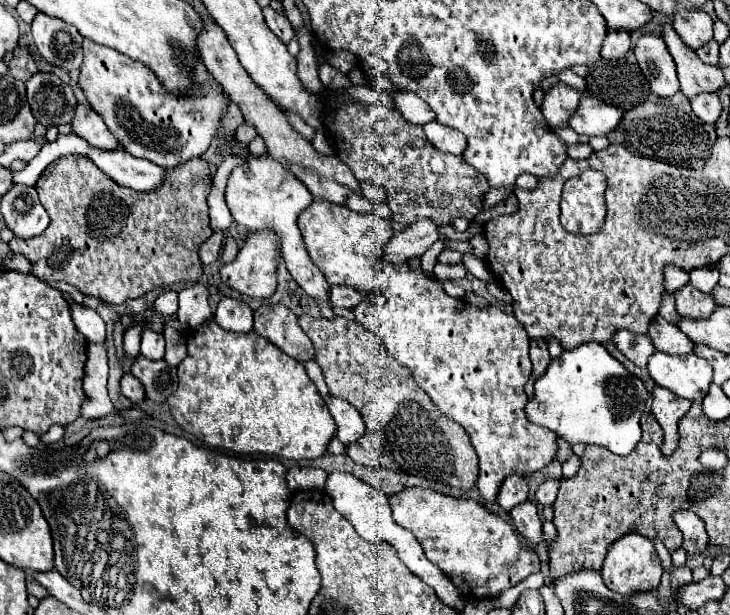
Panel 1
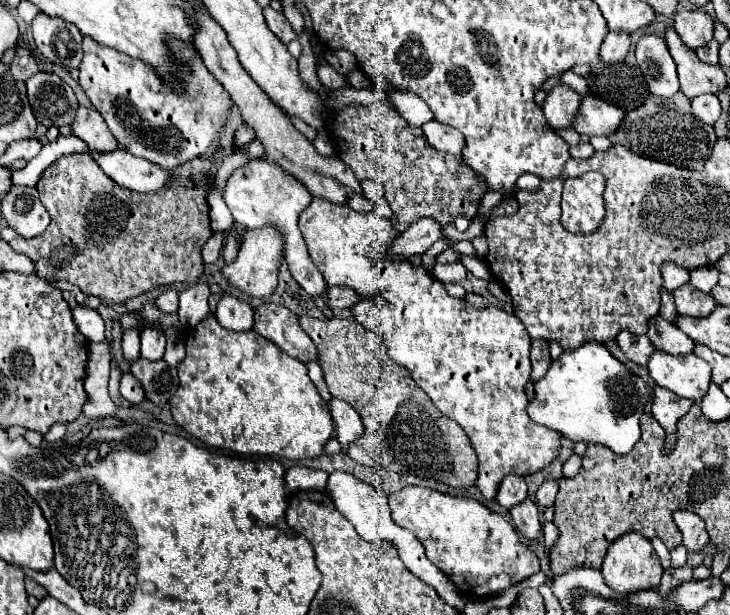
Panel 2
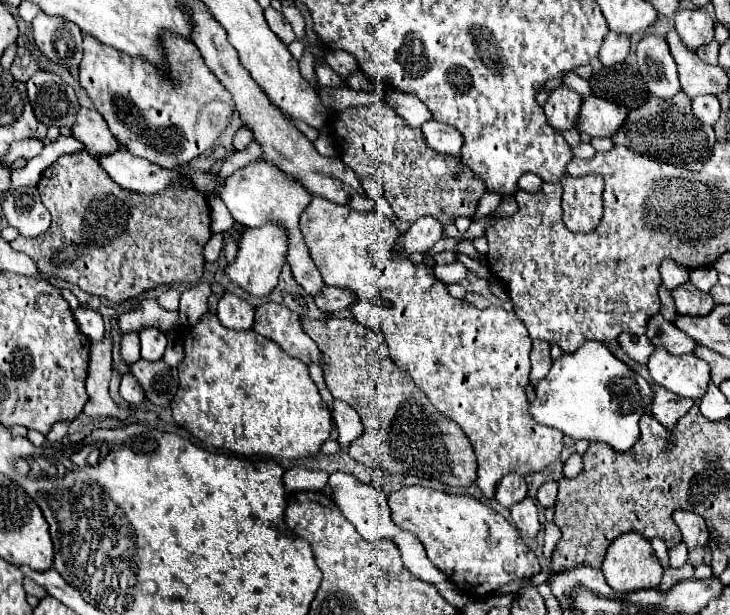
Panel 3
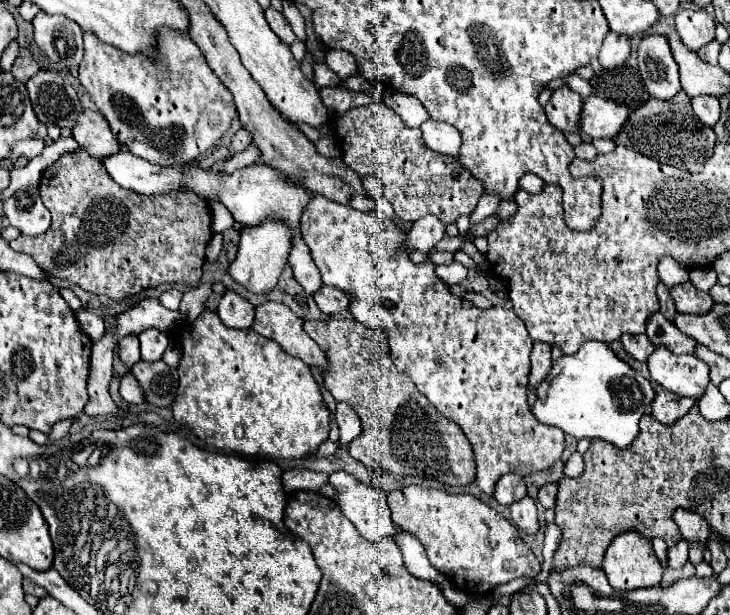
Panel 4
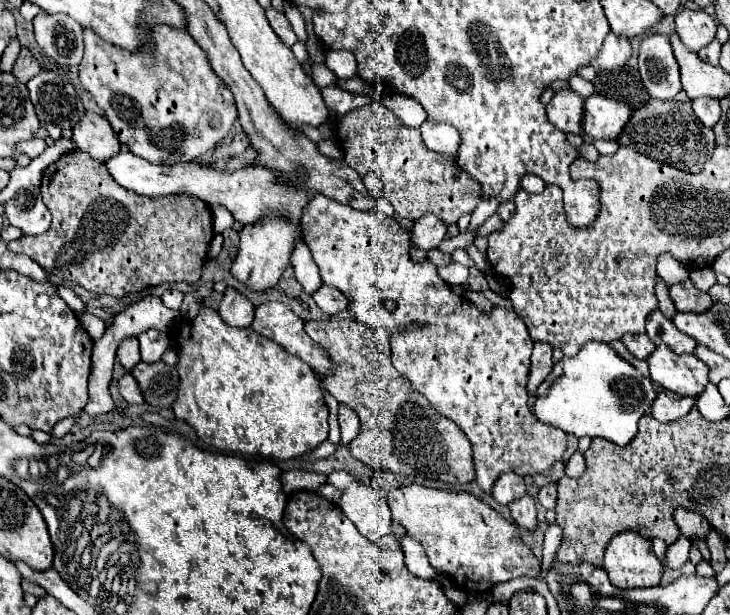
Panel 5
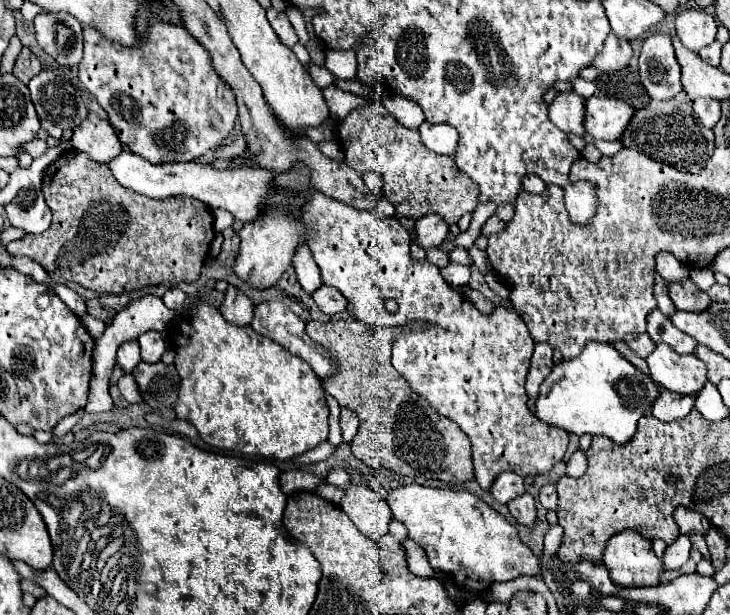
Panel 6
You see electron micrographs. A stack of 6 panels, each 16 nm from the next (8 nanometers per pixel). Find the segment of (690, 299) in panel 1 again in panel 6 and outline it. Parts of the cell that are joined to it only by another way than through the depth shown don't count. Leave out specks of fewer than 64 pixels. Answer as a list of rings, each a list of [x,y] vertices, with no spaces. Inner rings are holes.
[[[690,278],[668,284],[668,292],[670,292],[670,298],[672,298],[676,310],[700,312],[700,310],[706,310],[710,304],[708,294],[702,292]]]

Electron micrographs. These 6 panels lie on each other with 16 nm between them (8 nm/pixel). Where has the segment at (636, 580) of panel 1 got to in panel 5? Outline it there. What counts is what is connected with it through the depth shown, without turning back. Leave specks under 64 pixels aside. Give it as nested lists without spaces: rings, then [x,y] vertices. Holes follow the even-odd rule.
[[[624,530],[608,542],[604,552],[604,564],[608,578],[616,588],[640,588],[640,586],[658,586],[660,576],[664,572],[662,562],[656,558],[652,550],[652,542],[640,536],[636,530]]]

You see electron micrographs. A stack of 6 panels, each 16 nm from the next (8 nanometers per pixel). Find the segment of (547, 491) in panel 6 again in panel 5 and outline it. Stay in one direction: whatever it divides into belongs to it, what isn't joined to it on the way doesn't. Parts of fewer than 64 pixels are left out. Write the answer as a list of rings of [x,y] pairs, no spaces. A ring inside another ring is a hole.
[[[546,484],[542,486],[540,494],[538,494],[538,500],[540,504],[546,508],[546,510],[554,510],[556,508],[556,484]]]

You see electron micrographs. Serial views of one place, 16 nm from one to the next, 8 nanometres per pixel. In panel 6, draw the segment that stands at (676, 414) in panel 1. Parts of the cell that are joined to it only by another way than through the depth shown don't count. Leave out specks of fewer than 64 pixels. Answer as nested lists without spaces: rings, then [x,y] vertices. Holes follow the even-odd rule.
[[[660,388],[660,396],[652,406],[652,416],[660,422],[672,422],[684,418],[694,408],[694,396],[680,396],[678,392],[668,392]]]

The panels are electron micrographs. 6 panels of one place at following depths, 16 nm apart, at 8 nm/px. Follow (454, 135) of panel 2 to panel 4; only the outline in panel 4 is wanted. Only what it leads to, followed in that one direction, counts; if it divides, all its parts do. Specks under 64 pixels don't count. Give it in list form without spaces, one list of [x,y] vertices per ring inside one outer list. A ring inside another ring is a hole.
[[[426,120],[422,126],[422,138],[424,144],[440,154],[446,156],[456,156],[458,148],[460,148],[460,132],[456,128],[452,128],[450,124],[442,124],[442,122],[434,122],[434,120]]]

